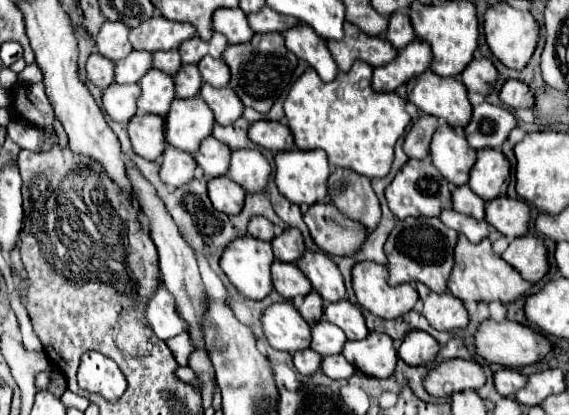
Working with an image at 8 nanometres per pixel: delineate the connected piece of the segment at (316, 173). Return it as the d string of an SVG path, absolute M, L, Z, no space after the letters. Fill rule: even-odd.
M322 149L314 151L282 151L274 157L276 161L276 185L280 193L296 203L296 205L314 205L320 201L328 201L328 175L330 175L330 165L326 159L326 153Z

